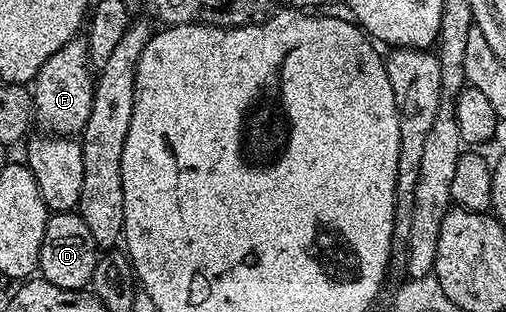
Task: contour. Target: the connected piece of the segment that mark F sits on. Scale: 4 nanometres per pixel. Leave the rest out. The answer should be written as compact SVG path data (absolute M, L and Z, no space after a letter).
M76 36L41 64L33 83L33 114L44 131L75 136L83 131L93 108L95 78L87 57L87 43Z

